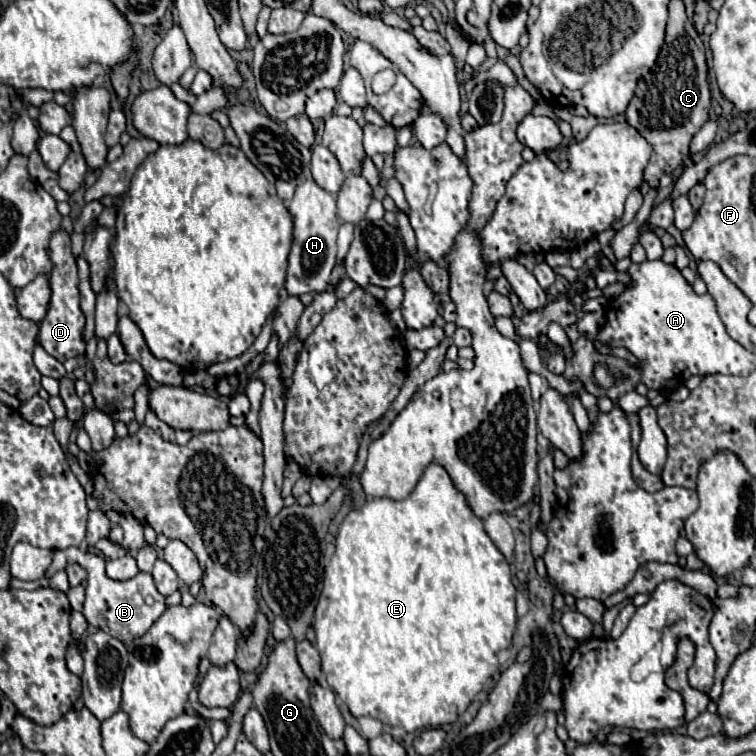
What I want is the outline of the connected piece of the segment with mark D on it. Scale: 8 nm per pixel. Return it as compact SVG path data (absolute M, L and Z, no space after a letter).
M58 231L52 235L50 241L50 259L54 263L54 269L50 273L50 287L52 287L52 299L46 317L40 321L40 335L38 341L58 361L66 361L70 357L80 357L86 351L86 343L82 339L84 329L84 315L80 311L80 293L78 293L78 267L76 259L70 251L70 235L66 231Z

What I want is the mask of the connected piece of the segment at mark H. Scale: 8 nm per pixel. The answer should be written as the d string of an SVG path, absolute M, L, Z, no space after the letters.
M308 179L300 187L296 187L288 211L294 219L294 241L288 255L286 291L288 295L320 293L328 287L328 279L336 263L336 233L340 227L340 221L336 217L336 199Z

